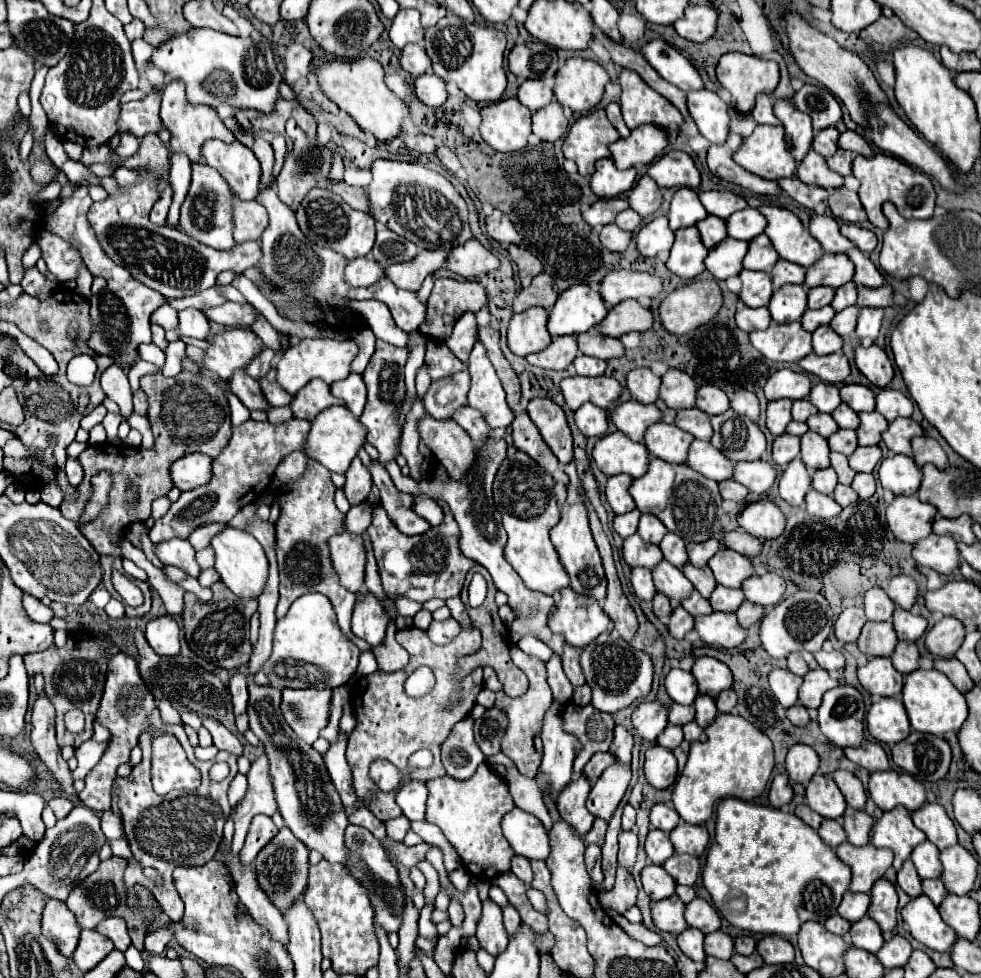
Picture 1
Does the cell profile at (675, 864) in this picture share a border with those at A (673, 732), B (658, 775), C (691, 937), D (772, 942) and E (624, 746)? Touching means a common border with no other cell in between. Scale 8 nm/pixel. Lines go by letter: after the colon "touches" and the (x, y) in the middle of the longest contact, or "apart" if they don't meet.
A: apart
B: apart
C: apart
D: apart
E: apart

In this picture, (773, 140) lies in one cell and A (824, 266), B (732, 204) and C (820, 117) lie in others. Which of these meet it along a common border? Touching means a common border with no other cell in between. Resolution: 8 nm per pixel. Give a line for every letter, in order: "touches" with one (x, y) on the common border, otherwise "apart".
A: apart
B: apart
C: apart

